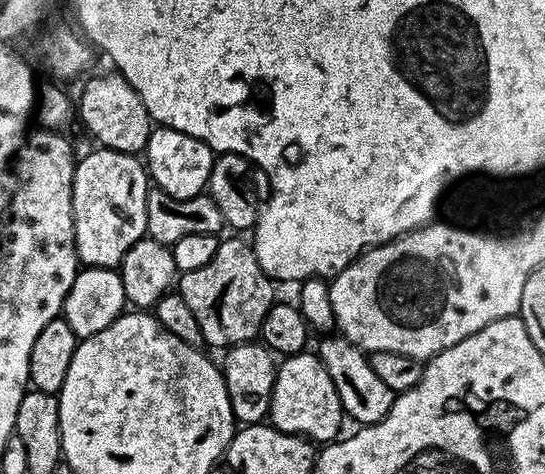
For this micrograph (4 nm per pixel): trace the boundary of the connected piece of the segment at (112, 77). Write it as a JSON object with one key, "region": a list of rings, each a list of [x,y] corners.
{"region":[[[111,71],[105,77],[89,76],[84,90],[78,97],[78,117],[84,120],[89,131],[97,137],[99,144],[106,149],[122,151],[123,153],[143,154],[148,147],[154,122],[146,111],[138,91],[130,87],[130,83],[119,72]]]}

